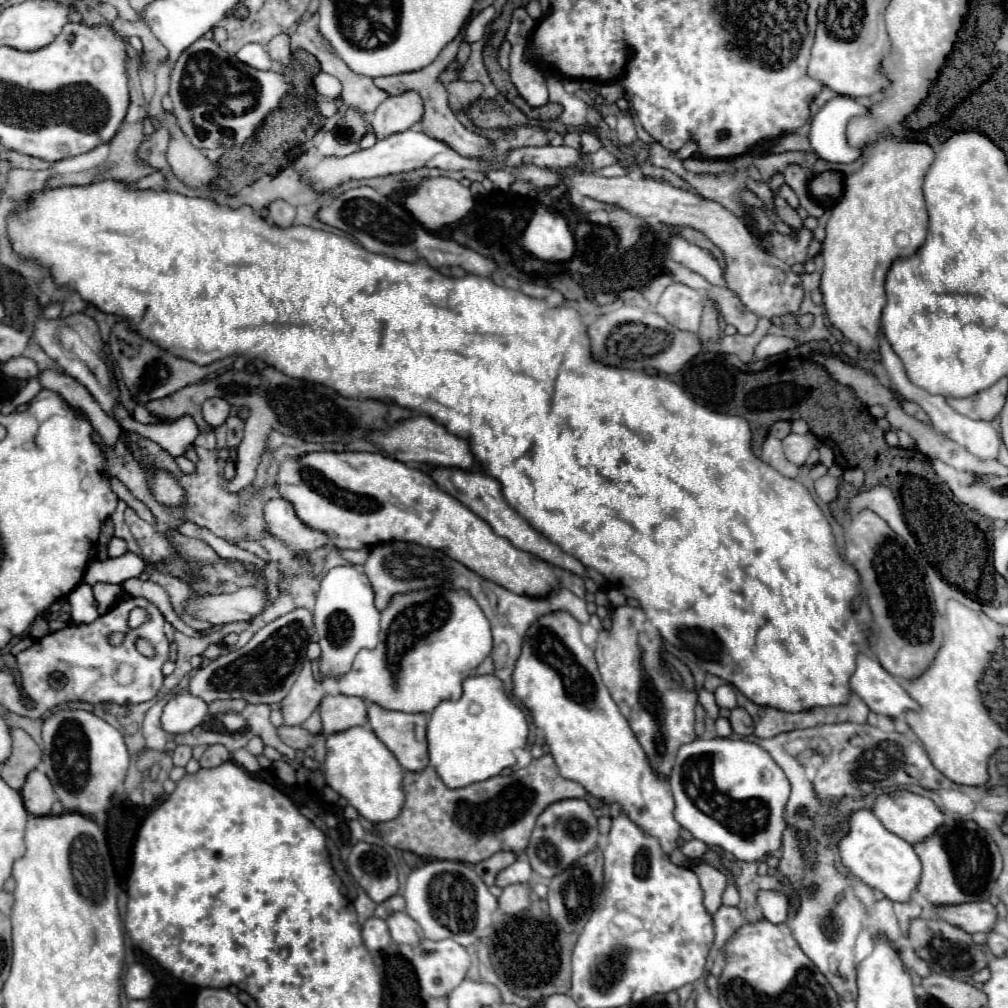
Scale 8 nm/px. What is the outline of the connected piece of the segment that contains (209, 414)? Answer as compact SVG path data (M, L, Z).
M210 398L210 400L206 400L206 404L202 404L204 420L212 428L224 424L226 418L228 418L228 412L230 412L230 404L224 398Z

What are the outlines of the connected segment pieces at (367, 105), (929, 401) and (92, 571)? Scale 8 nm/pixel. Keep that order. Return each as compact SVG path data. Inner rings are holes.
M320 40L310 42L310 54L314 54L322 66L322 72L336 76L344 90L342 90L342 108L358 108L358 112L372 114L380 102L388 98L378 86L374 86L372 78L352 72L336 54L332 54Z
M880 332L880 336L878 336L878 342L880 342L880 350L878 350L878 352L880 352L880 362L884 364L884 368L886 368L886 372L888 372L888 378L890 378L890 382L892 382L892 390L896 390L904 400L910 400L910 402L916 402L918 406L922 406L924 412L930 416L932 426L934 426L938 432L946 434L948 438L952 438L952 440L958 442L960 446L968 448L974 456L984 458L984 460L994 460L994 458L998 456L1002 438L1000 438L1000 434L990 426L990 422L972 420L972 418L968 418L968 416L962 416L962 414L954 412L954 408L950 408L950 404L946 402L944 396L934 396L934 394L928 394L926 390L914 386L914 384L910 382L910 378L906 376L906 372L904 372L902 360L900 360L898 354L892 350L892 346L888 344L888 340L884 338L882 332ZM894 386L896 386L896 388L894 388Z
M126 552L118 558L108 560L93 560L84 573L83 581L93 586L97 582L108 582L108 584L122 584L128 578L136 578L146 570L146 562L134 554Z

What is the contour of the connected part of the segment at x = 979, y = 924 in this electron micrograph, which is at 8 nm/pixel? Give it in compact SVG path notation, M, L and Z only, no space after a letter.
M986 900L954 906L934 906L934 910L942 920L962 928L968 934L990 932L996 924L996 908Z

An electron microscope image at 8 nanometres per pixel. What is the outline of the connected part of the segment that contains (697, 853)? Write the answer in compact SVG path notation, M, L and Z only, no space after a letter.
M690 840L690 842L684 842L684 846L680 848L688 858L702 858L704 852L706 852L706 844L700 842L700 840Z

